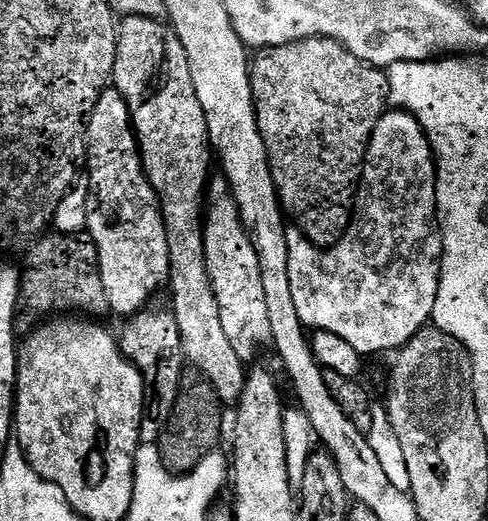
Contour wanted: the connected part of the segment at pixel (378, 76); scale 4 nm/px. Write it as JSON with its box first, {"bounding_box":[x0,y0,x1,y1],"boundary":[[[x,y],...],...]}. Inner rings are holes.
{"bounding_box":[250,38,390,248],"boundary":[[[305,38],[283,46],[269,47],[253,59],[250,83],[258,127],[283,211],[296,221],[297,229],[314,246],[329,248],[346,235],[356,205],[356,187],[362,180],[362,165],[376,124],[387,113],[390,89],[386,70],[361,62],[348,48],[331,38]]]}

